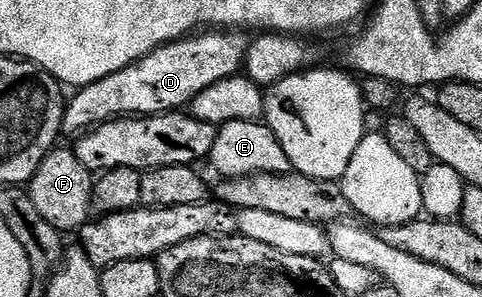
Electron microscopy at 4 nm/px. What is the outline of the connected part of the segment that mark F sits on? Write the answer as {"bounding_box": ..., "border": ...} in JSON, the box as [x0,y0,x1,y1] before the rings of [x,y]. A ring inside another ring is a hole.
{"bounding_box":[29,147,93,231],"border":[[[56,147],[48,153],[47,158],[37,167],[29,182],[29,192],[33,207],[45,223],[60,231],[78,231],[87,224],[92,216],[91,187],[93,173],[88,166],[81,163],[81,159],[70,148]]]}

